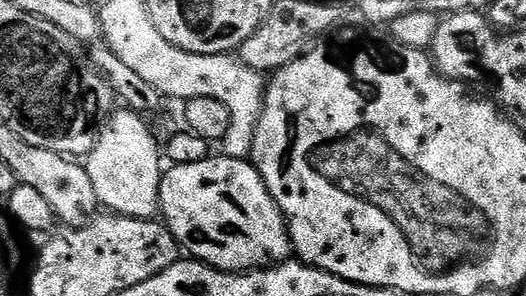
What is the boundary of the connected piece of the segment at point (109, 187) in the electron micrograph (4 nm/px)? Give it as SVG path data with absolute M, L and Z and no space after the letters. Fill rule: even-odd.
M129 110L120 111L113 115L110 126L100 132L94 150L86 157L86 167L99 203L109 213L147 220L160 210L162 148L159 143L156 145L148 129L148 120L143 115Z

